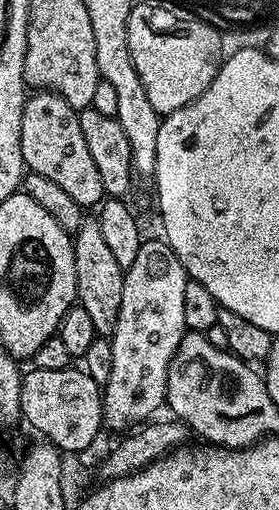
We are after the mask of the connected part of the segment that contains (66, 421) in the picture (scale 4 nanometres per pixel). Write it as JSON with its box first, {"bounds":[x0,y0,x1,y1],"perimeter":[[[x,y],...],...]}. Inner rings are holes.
{"bounds":[21,367,105,455],"perimeter":[[[70,367],[59,371],[43,371],[42,369],[30,368],[21,379],[21,417],[31,428],[44,440],[50,441],[62,454],[80,455],[83,447],[95,439],[95,435],[102,432],[105,416],[103,415],[102,386],[87,375],[84,368]]]}

